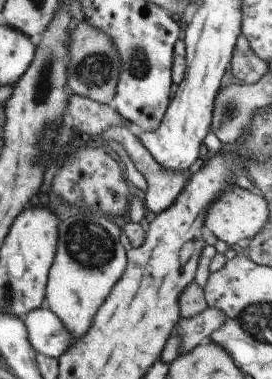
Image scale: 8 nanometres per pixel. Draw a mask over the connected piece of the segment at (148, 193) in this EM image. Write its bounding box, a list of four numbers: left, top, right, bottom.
[102,126,188,213]

